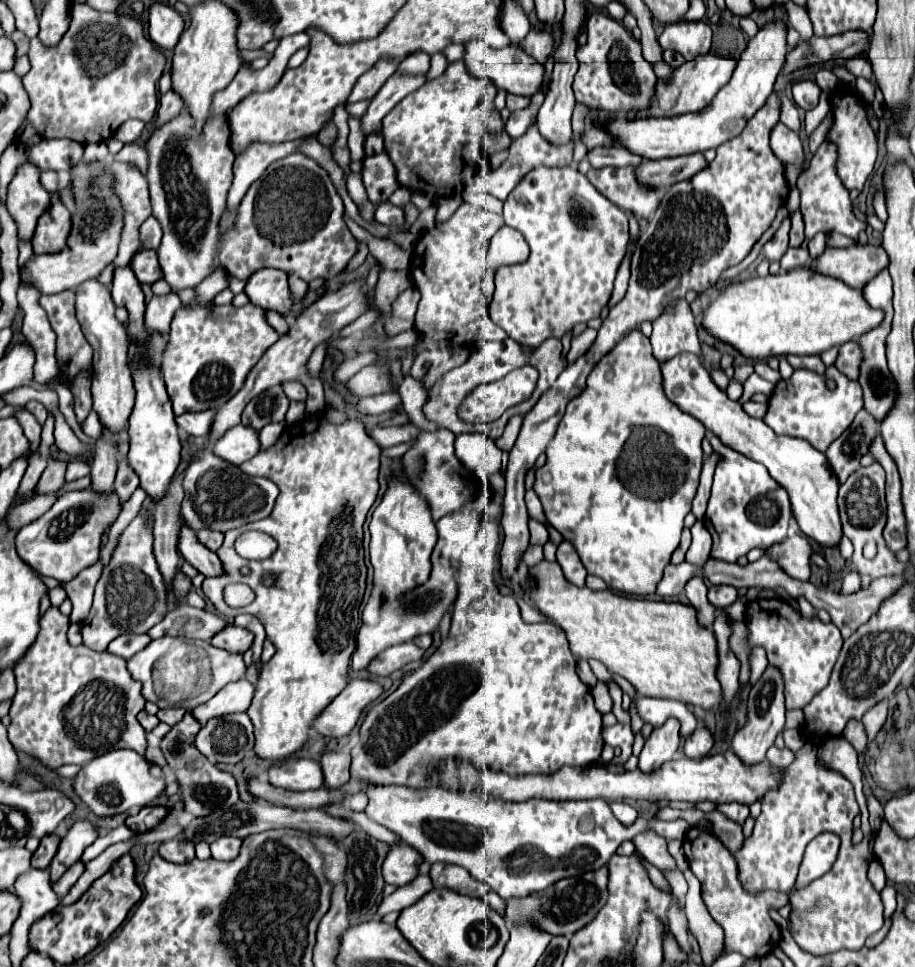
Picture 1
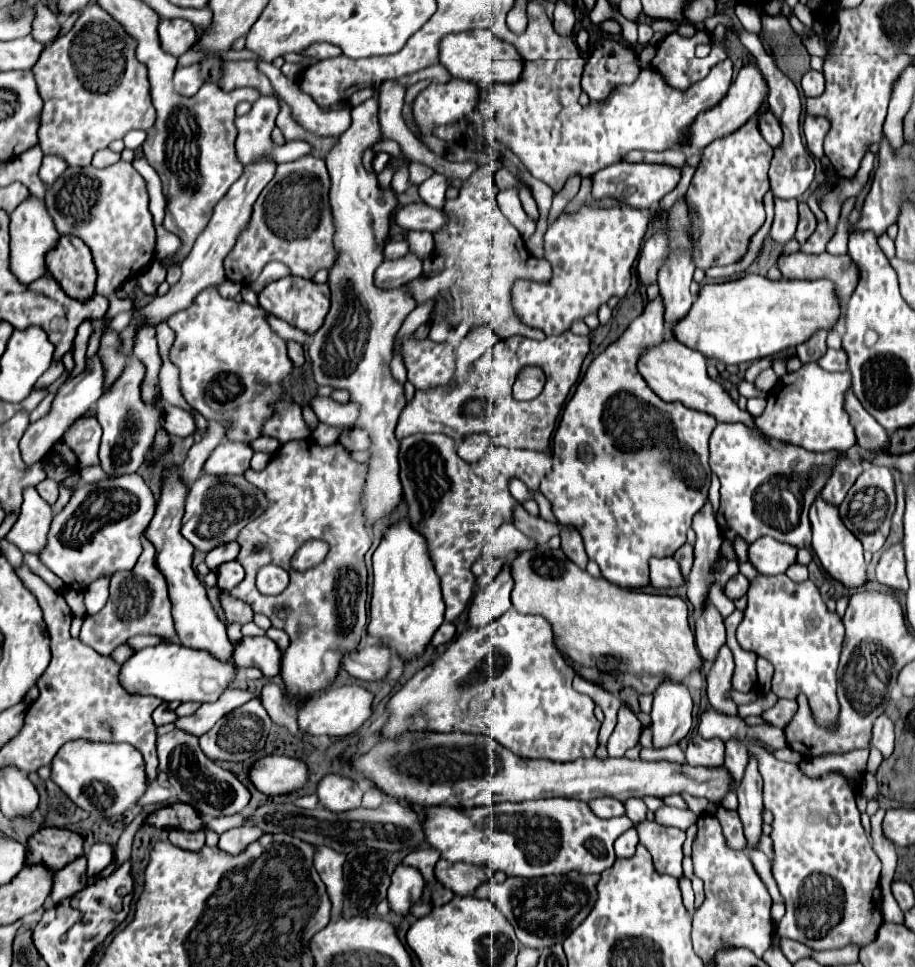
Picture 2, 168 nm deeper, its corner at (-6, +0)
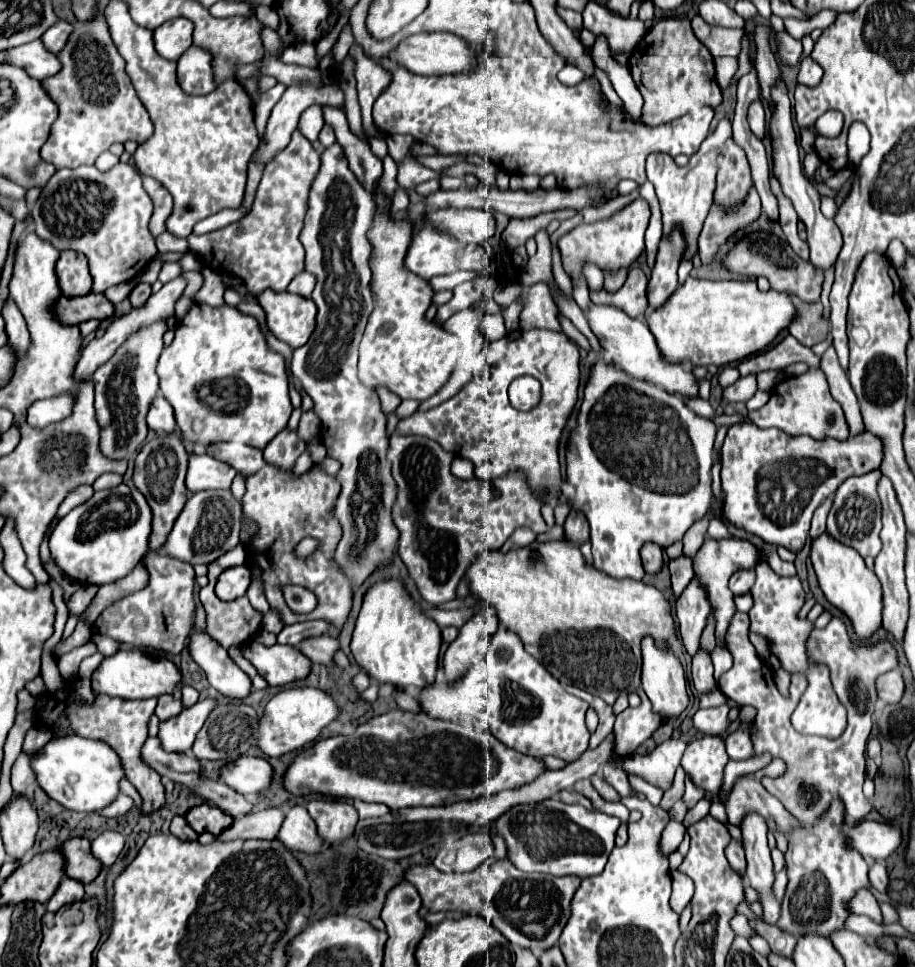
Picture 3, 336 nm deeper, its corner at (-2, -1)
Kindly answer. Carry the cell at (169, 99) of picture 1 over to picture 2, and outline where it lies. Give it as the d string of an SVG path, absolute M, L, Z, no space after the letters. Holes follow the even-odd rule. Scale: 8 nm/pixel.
M191 65L191 67L183 67L183 69L175 71L175 79L173 79L175 93L193 97L201 85L203 85L203 81L199 77L199 65Z

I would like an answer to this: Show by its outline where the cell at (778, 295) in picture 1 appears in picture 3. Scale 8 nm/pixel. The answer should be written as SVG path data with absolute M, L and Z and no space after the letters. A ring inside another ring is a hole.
M687 278L671 298L645 316L665 362L691 362L693 366L725 366L761 352L791 324L795 306L789 294L761 292L755 280L711 282Z

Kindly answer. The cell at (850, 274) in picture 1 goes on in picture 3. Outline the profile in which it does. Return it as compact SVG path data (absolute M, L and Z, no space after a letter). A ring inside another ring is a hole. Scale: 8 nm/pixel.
M763 230L747 232L743 238L739 238L721 256L721 264L723 264L725 270L735 272L735 274L743 274L747 278L765 276L773 290L785 292L785 294L789 294L793 298L799 298L803 302L817 302L819 300L821 284L823 284L823 272L819 268L811 266L811 262L803 262L791 250L791 246L783 238L775 236L773 232L763 232Z

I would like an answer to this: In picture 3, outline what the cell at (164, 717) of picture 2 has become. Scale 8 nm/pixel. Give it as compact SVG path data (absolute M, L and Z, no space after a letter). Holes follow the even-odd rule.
M163 694L163 696L159 696L159 702L157 702L157 710L155 710L155 714L157 714L159 720L165 720L165 718L169 718L169 716L179 714L181 710L183 710L181 700L173 698L171 694Z

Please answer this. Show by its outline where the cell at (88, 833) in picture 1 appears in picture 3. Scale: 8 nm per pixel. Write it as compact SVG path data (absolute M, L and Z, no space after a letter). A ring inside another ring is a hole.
M65 876L63 882L59 884L59 890L51 896L51 900L47 902L47 910L49 912L57 912L59 908L67 906L67 904L73 904L73 902L79 902L83 900L85 896L85 890L83 890L83 884L81 882L75 882L73 878Z

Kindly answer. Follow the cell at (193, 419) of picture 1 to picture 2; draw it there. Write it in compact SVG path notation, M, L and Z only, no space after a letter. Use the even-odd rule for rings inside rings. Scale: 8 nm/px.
M167 403L167 417L163 417L163 425L167 425L167 431L171 435L179 435L179 437L187 437L197 431L195 415L191 411L185 411L169 403Z

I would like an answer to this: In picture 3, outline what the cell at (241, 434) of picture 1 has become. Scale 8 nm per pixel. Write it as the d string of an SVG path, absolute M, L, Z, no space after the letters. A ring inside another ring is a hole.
M209 454L189 458L189 472L187 472L187 488L189 492L201 490L229 490L235 478L235 470L225 462L211 458Z

